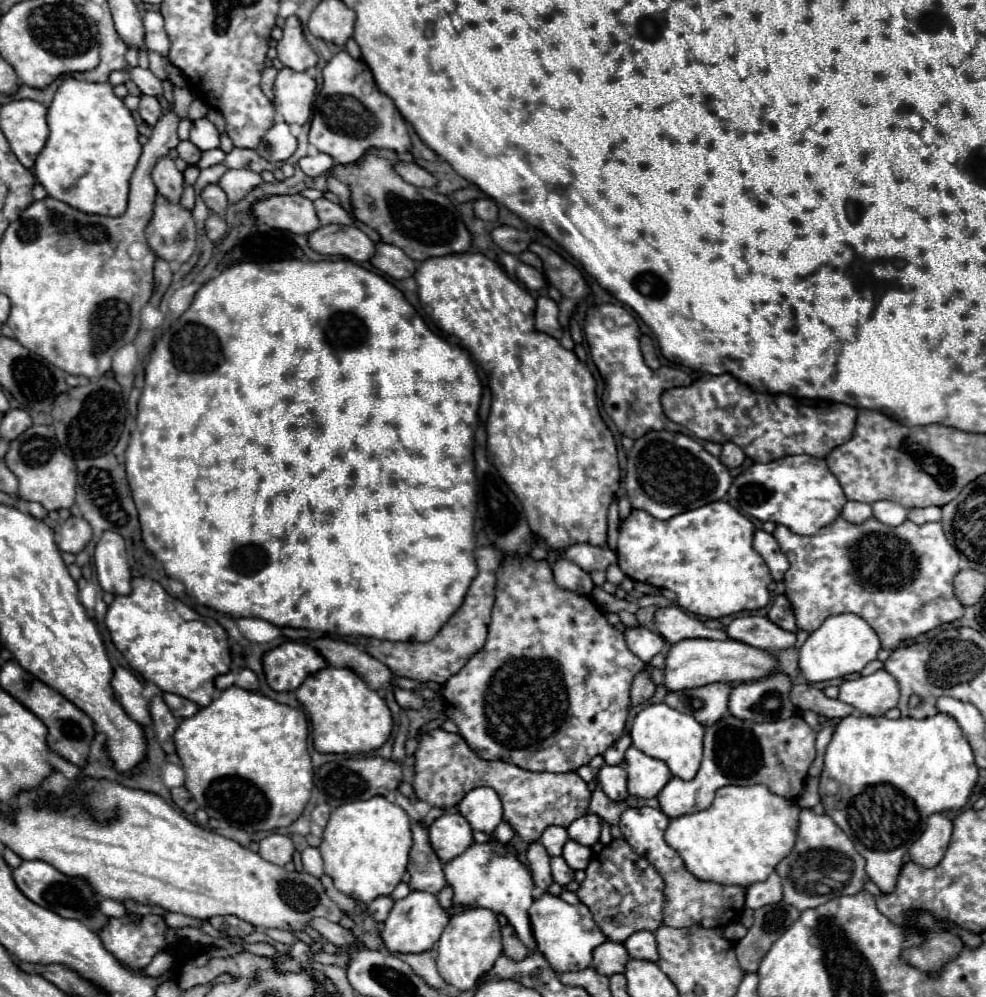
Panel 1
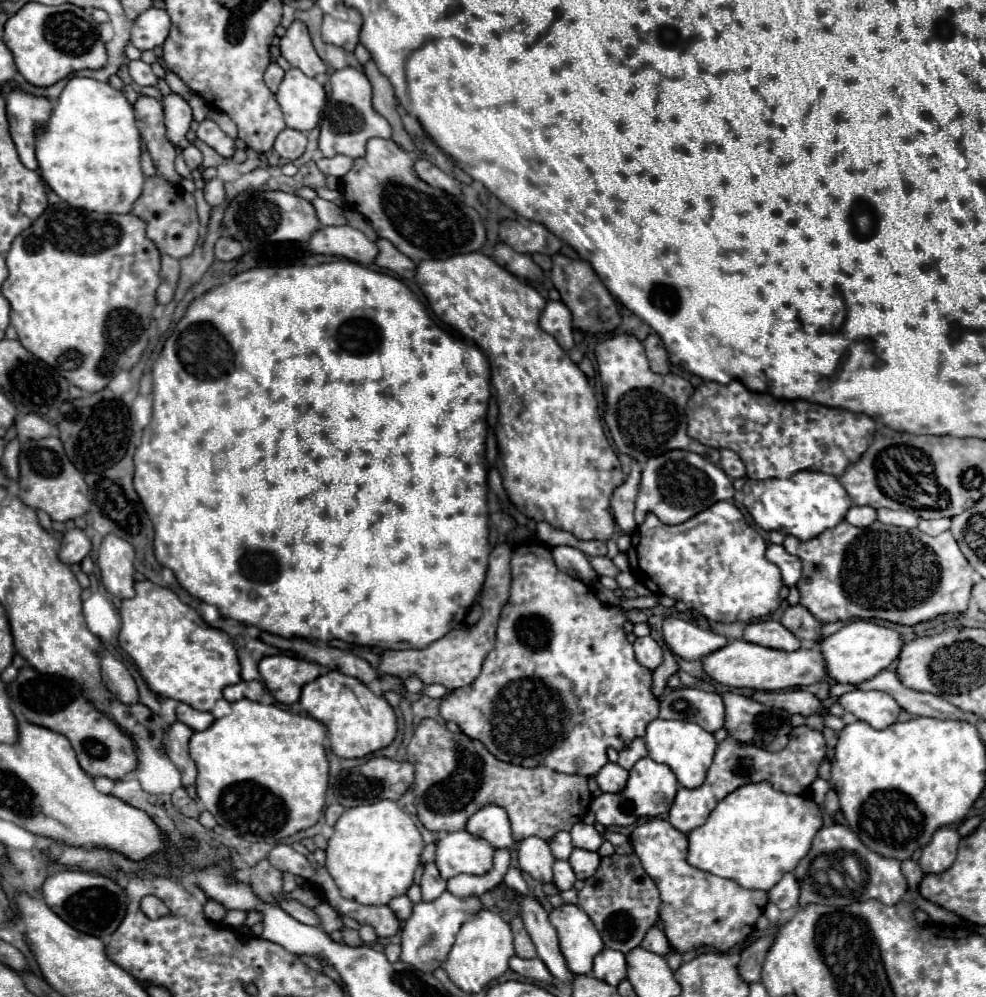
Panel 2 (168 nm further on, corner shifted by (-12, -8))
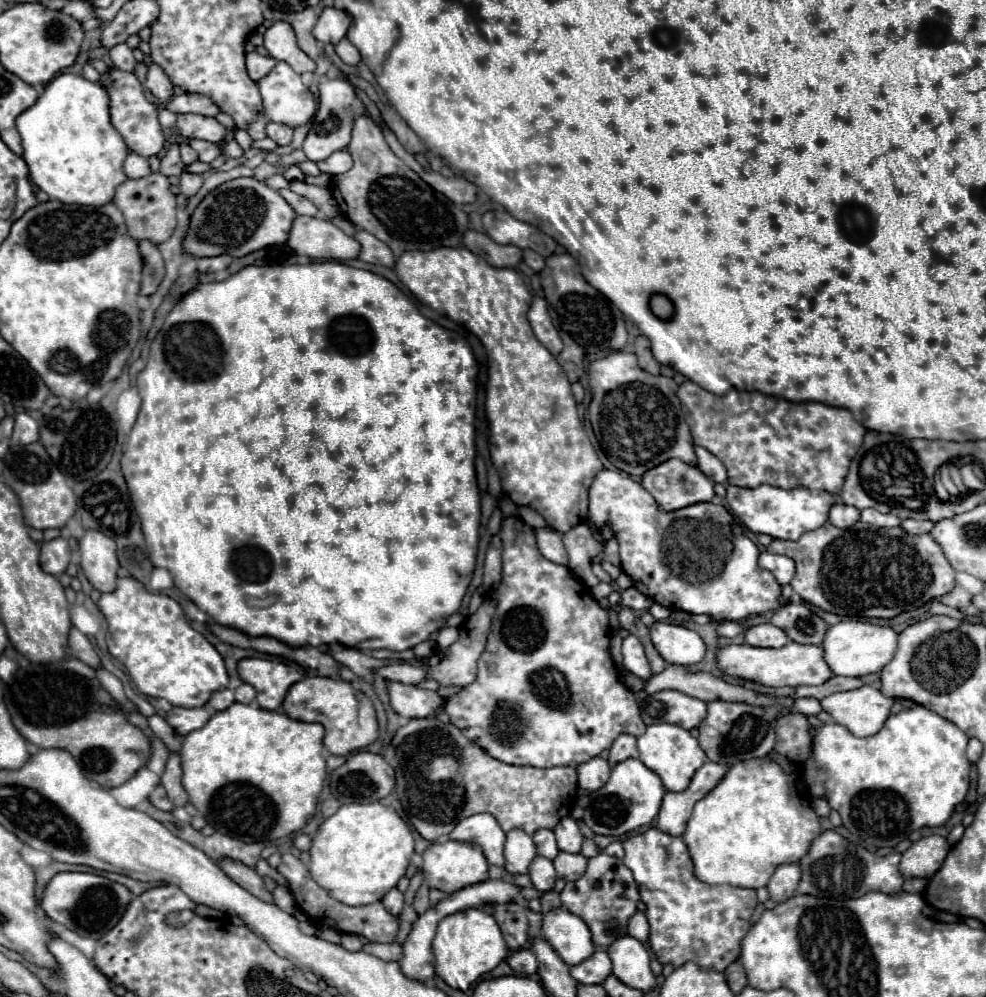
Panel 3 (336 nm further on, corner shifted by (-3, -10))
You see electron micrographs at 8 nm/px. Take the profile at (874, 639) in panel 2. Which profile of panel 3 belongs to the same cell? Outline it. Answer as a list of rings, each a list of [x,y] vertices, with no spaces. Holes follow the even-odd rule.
[[[841,621],[827,629],[821,647],[833,675],[863,677],[881,671],[891,661],[897,649],[897,633],[891,627],[881,627],[867,621]]]

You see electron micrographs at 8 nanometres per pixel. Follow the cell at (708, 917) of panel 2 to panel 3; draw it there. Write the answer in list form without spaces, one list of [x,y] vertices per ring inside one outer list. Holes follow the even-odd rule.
[[[651,827],[651,829],[643,831],[643,833],[637,833],[637,835],[627,837],[627,839],[623,841],[623,847],[625,847],[625,857],[623,857],[623,861],[625,861],[625,865],[631,869],[635,881],[637,881],[637,885],[639,885],[641,901],[647,905],[647,913],[645,913],[645,915],[647,915],[649,925],[651,925],[649,949],[657,955],[657,959],[659,959],[663,965],[665,965],[665,963],[671,963],[673,967],[681,967],[681,965],[685,965],[687,961],[693,961],[693,963],[697,963],[697,965],[701,965],[701,967],[705,967],[705,969],[725,971],[727,965],[731,965],[733,961],[739,959],[739,955],[741,955],[741,941],[743,941],[745,933],[747,933],[749,927],[751,927],[751,925],[749,925],[749,919],[751,919],[751,915],[753,915],[753,911],[755,911],[755,905],[757,905],[755,889],[743,889],[743,887],[731,887],[731,885],[707,885],[707,883],[699,881],[699,879],[693,875],[693,863],[691,863],[691,857],[689,857],[689,851],[687,851],[685,841],[683,841],[681,837],[673,837],[673,835],[669,835],[669,833],[663,833],[663,831],[659,831],[657,827]]]

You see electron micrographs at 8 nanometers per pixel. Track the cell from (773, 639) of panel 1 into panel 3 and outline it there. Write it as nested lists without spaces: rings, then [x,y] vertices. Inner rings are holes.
[[[771,623],[755,625],[745,631],[745,643],[753,647],[785,647],[789,643],[789,637],[783,629],[777,629]]]

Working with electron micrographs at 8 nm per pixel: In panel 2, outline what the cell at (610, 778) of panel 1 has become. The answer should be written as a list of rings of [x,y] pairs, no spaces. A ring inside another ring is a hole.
[[[606,763],[602,771],[596,775],[596,783],[602,791],[608,793],[618,793],[626,787],[628,781],[628,771],[624,767],[618,767],[618,763]]]

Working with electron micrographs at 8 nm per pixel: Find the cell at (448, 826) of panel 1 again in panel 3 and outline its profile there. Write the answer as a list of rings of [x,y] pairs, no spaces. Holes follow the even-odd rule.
[[[453,839],[435,841],[423,853],[423,875],[425,875],[425,883],[429,887],[441,889],[445,893],[453,893],[457,889],[463,889],[465,885],[475,885],[475,883],[485,881],[487,879],[487,861],[485,861],[485,855],[481,853],[479,845],[453,841]]]

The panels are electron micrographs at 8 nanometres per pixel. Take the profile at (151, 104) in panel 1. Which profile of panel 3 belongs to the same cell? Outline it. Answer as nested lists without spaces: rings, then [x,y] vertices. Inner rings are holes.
[[[109,69],[109,73],[101,77],[101,85],[107,87],[107,93],[109,93],[109,99],[111,99],[111,123],[121,133],[127,147],[133,153],[143,155],[145,159],[159,155],[159,151],[163,149],[165,137],[161,133],[157,109],[151,101],[147,101],[145,93],[143,93],[143,85],[137,81],[135,73]]]

